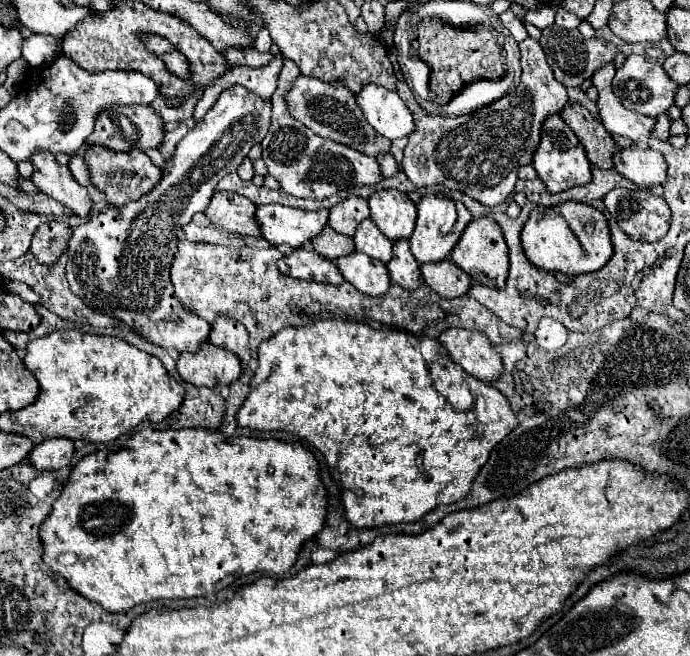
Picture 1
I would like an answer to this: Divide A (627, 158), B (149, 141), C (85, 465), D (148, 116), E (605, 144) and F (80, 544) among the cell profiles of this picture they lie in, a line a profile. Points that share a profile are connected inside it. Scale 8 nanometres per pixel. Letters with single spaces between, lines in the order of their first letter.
A
B D
C F
E

